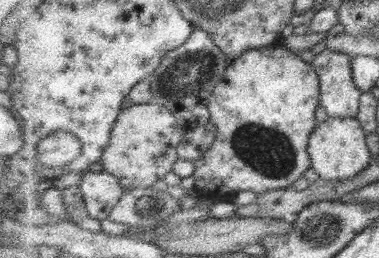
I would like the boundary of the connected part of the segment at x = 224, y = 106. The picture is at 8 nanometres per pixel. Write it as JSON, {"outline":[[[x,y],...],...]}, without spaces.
{"outline":[[[277,43],[262,47],[261,49],[249,50],[241,58],[238,57],[232,61],[229,68],[227,68],[226,77],[222,82],[219,82],[218,88],[211,96],[209,104],[207,104],[209,114],[211,114],[209,123],[217,128],[219,134],[217,134],[215,144],[211,145],[205,156],[202,159],[194,161],[196,169],[192,178],[196,187],[201,188],[201,190],[209,190],[209,196],[215,196],[215,198],[217,196],[225,196],[225,194],[231,195],[233,192],[243,192],[244,190],[252,191],[259,196],[261,193],[266,193],[269,190],[290,189],[294,182],[298,181],[312,167],[309,146],[311,134],[315,132],[315,128],[319,124],[317,118],[315,118],[315,110],[320,106],[321,94],[322,82],[313,64],[301,60],[298,52],[293,52],[285,46],[278,46]]]}

